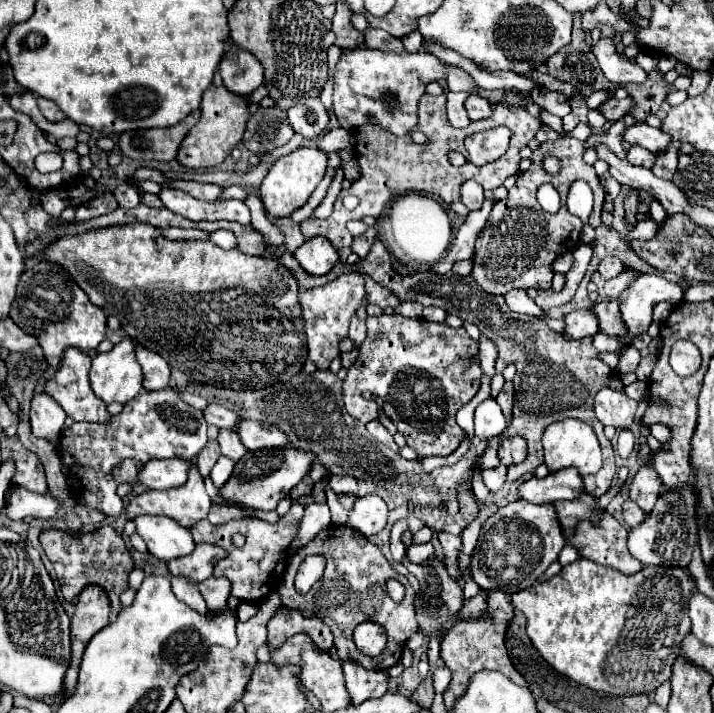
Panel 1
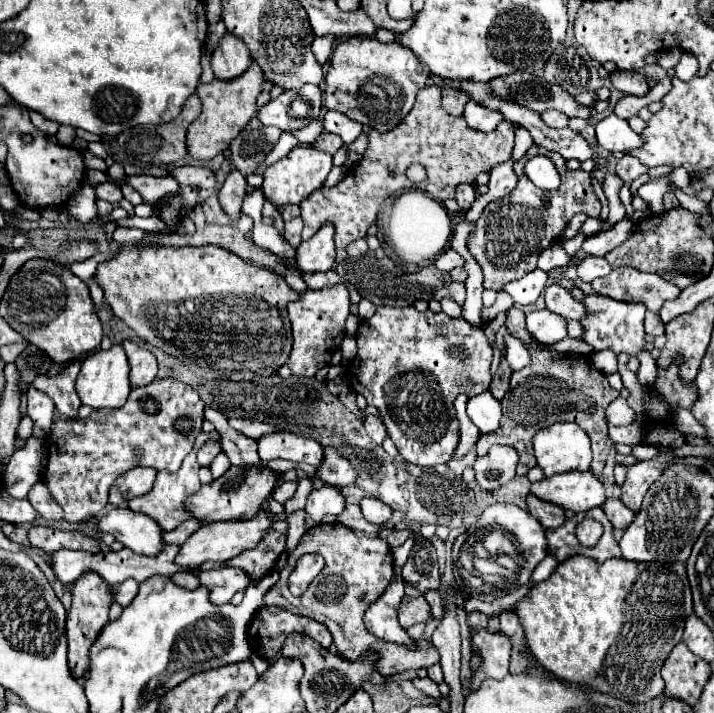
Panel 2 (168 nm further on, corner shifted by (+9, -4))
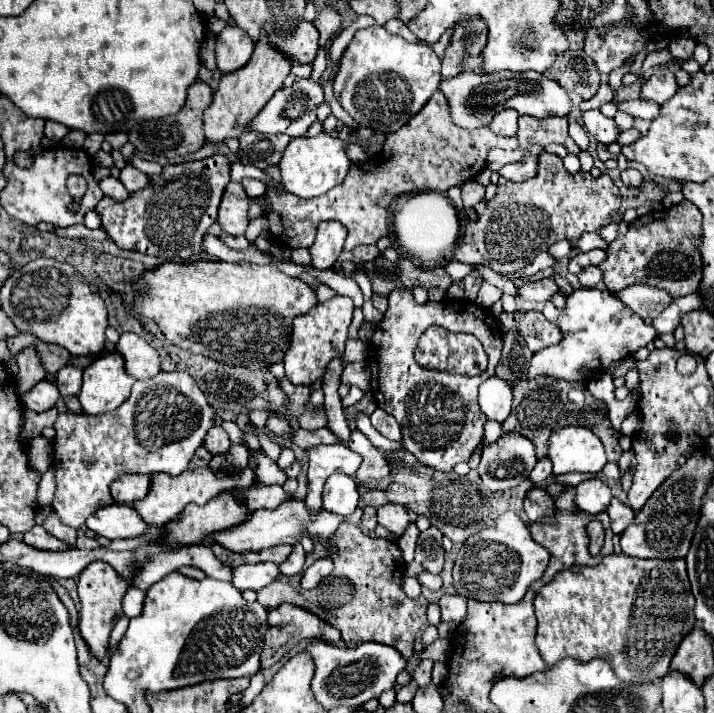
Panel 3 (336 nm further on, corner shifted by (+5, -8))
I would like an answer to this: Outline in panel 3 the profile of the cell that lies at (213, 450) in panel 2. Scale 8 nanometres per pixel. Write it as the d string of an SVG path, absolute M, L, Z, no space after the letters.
M214 425L214 427L208 431L208 435L206 435L206 439L204 439L204 445L210 449L210 453L214 453L214 455L224 455L224 453L228 453L228 449L230 449L228 433L226 433L220 425Z

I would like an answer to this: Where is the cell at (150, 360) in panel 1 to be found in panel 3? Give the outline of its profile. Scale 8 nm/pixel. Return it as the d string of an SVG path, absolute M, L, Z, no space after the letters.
M122 333L116 351L124 359L126 373L134 379L150 379L160 371L158 351L134 333Z

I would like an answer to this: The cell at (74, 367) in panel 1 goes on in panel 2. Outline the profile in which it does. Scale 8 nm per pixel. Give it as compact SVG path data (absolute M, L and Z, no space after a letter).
M72 361L62 373L58 373L56 377L36 377L34 379L34 387L38 391L42 391L44 395L48 395L56 409L66 417L66 419L76 419L78 417L78 409L82 407L82 403L78 401L76 389L74 389L74 381L80 369L80 361Z

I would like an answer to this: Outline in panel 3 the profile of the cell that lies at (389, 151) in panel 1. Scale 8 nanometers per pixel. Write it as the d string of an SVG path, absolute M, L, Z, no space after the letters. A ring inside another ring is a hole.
M438 89L434 93L434 97L422 107L422 111L410 119L402 129L398 129L396 133L388 133L386 135L386 143L382 147L382 151L368 159L366 163L354 163L350 167L350 173L346 175L346 181L342 181L342 185L336 185L334 189L330 189L330 193L324 193L322 197L312 197L312 199L300 199L300 197L294 197L292 193L288 193L284 187L282 187L282 181L280 181L280 169L278 165L270 165L264 169L264 175L266 175L266 203L268 203L268 213L266 213L266 219L268 219L268 233L272 237L272 241L280 247L288 247L288 249L296 249L296 247L310 247L314 243L314 237L316 237L316 229L322 221L340 221L346 229L348 229L348 237L346 237L346 243L344 243L344 249L346 251L352 251L354 247L358 245L376 245L378 239L386 237L388 235L388 205L392 203L394 197L402 195L402 193L408 193L408 191L438 191L438 193L446 193L450 187L454 185L462 185L466 179L472 179L476 177L484 167L486 167L486 153L492 149L492 147L500 147L500 149L518 149L518 139L516 137L504 137L504 135L496 135L496 133L490 133L490 129L474 129L474 131L468 131L468 129L462 129L462 127L456 127L450 119L450 113L448 113L448 105L446 105L446 99L442 97L442 91ZM268 181L276 181L278 187L274 189Z

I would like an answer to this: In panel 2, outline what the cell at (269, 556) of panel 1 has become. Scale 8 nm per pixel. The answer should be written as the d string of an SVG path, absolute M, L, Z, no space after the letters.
M270 529L256 547L242 551L234 559L230 559L228 565L242 569L250 577L250 581L258 581L274 569L276 559L284 551L284 543L286 535Z

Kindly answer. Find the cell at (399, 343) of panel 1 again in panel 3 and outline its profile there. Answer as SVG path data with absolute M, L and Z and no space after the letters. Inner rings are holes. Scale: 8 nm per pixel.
M406 287L394 289L388 301L388 311L384 313L384 319L378 323L368 343L368 361L374 369L370 381L372 395L378 407L390 411L398 419L398 423L402 425L402 441L406 449L416 455L422 465L430 465L438 471L452 471L456 463L468 461L484 439L484 423L488 419L478 407L478 385L486 377L490 377L490 373L494 373L494 367L501 358L502 333L498 321L488 309L468 299L444 299L440 303L426 301L424 305L420 305L414 301L412 291ZM430 325L440 325L456 333L474 333L482 341L490 357L488 369L478 377L458 377L420 367L414 361L414 349L422 331Z

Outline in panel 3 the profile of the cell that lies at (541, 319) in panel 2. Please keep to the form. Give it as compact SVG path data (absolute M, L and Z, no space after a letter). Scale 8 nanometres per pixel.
M540 311L516 313L516 319L512 319L512 313L504 313L498 317L498 323L502 331L514 329L516 333L522 333L532 353L550 347L562 339L560 329L556 329L556 325L550 323Z

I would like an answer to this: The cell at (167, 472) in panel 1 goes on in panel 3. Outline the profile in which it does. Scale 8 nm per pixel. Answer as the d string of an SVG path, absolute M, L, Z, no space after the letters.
M122 475L110 483L110 493L116 503L132 503L146 497L150 475Z

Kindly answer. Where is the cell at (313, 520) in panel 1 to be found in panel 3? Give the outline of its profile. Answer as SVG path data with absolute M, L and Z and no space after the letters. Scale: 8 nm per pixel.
M334 473L328 477L324 485L324 509L330 509L332 513L340 515L350 515L354 513L358 505L360 493L354 477Z

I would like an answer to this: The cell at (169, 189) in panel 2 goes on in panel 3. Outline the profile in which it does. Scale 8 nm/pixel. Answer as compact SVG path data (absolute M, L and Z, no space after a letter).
M124 165L124 169L120 171L120 181L122 181L122 185L132 193L134 189L142 189L142 185L146 185L146 181L148 181L148 175L144 175L142 171L138 171L136 167L132 167L132 165Z

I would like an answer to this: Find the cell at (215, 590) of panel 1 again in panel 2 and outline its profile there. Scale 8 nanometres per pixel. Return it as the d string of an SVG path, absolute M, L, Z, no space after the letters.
M234 567L210 569L206 573L200 573L198 577L200 585L208 589L210 603L214 605L228 603L236 591L244 591L250 585L250 581L246 581L246 575Z

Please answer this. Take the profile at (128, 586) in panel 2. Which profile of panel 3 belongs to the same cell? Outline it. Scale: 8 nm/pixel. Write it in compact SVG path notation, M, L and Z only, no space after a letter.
M130 587L124 595L124 615L126 617L136 617L140 615L142 611L142 605L144 605L144 591L138 589L138 587Z

